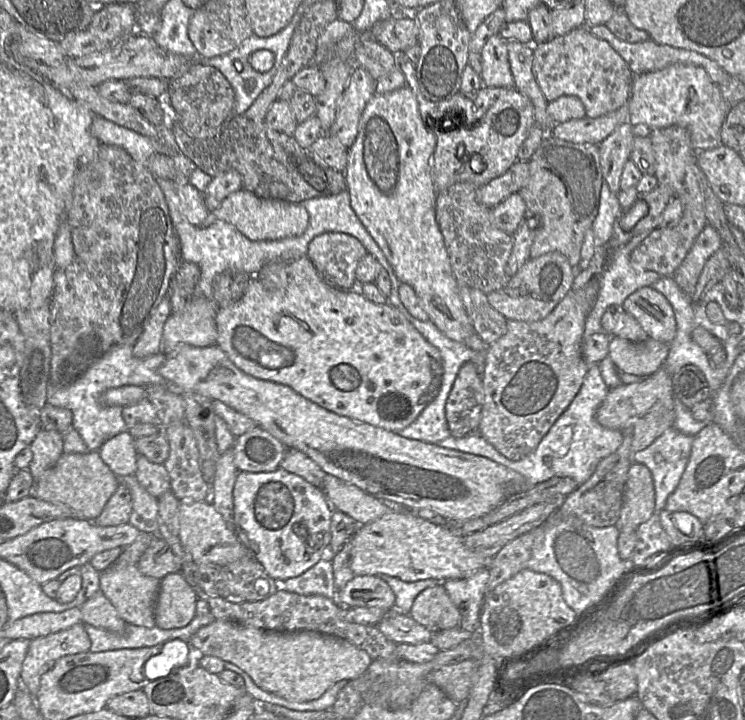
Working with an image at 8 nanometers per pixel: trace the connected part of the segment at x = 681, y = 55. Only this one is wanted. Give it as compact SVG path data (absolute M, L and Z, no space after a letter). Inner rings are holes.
M585 24L584 26L594 36L607 41L609 45L624 59L624 61L626 62L626 64L634 75L658 71L676 63L686 63L702 67L704 70L706 70L711 80L716 84L726 82L726 76L729 75L716 62L696 51L658 44L651 39L644 42L629 43L618 39L606 27L605 24L596 26Z

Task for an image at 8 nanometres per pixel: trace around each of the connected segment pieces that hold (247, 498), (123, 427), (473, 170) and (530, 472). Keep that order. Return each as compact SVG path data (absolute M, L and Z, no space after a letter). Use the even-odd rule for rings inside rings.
M279 467L273 472L239 471L233 489L233 529L275 581L297 577L327 556L333 508L322 488Z
M114 346L72 384L63 387L48 384L47 403L69 409L73 414L72 428L80 434L90 452L98 451L106 441L122 432L129 431L122 414L123 407L104 406L100 400L102 394L110 388L126 385L143 387L169 385L159 374L159 368L164 362L165 354L162 352L140 359L134 357L133 346Z
M398 55L397 67L405 76L406 86L417 98L424 124L436 135L433 154L436 195L459 182L480 188L504 174L517 161L518 151L535 125L535 120L531 102L515 87L482 87L476 92L474 100L456 93L448 100L431 102L418 91L415 65L403 55Z
M588 365L583 383L573 401L554 422L536 449L520 460L510 460L503 456L477 431L460 438L450 436L437 445L482 456L510 468L523 476L527 487L553 477L570 477L580 486L591 477L598 463L615 452L623 441L622 432L605 428L595 419L595 412L609 389L601 376L599 365Z

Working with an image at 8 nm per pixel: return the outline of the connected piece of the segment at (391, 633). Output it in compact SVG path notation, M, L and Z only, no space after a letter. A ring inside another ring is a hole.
M388 611L376 625L380 632L396 644L417 645L430 642L432 633L408 614Z

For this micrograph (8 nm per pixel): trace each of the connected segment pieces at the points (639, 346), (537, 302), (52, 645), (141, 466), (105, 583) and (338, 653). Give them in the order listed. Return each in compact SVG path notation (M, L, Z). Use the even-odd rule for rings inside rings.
M612 336L608 357L618 371L640 377L657 372L667 359L670 344L647 338L642 342Z
M558 252L528 259L504 287L487 295L489 304L507 320L534 322L545 318L571 291L576 269Z
M82 622L68 629L31 640L21 668L22 685L25 685L35 698L42 675L54 666L57 659L87 652L90 646L91 641Z
M142 455L137 456L137 469L134 476L140 485L155 498L171 491L170 477L165 466L154 464Z
M137 565L110 566L100 576L100 591L114 605L117 612L128 624L153 628L155 623L155 604L160 590L161 579L146 576Z
M216 619L192 636L190 646L203 655L237 665L260 689L293 702L309 702L320 698L335 683L361 676L373 660L366 651L334 636L313 631L266 631Z

